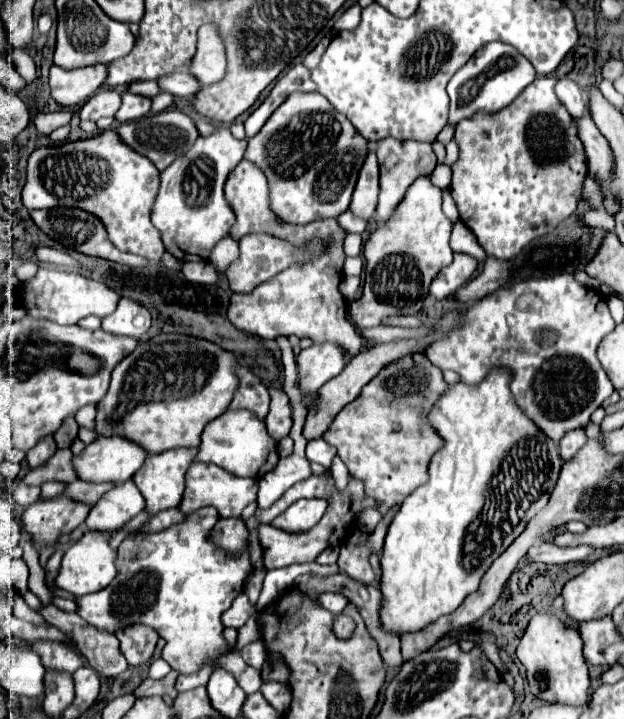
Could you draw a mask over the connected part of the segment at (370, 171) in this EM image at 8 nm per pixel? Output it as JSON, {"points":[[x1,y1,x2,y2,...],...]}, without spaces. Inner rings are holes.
{"points":[[369,152,355,192,353,192,353,200,349,204,349,212,353,212,355,216,363,218,363,220,371,220,375,214,375,206,377,206,377,194,379,194,379,164,377,164,377,156,375,152]]}

